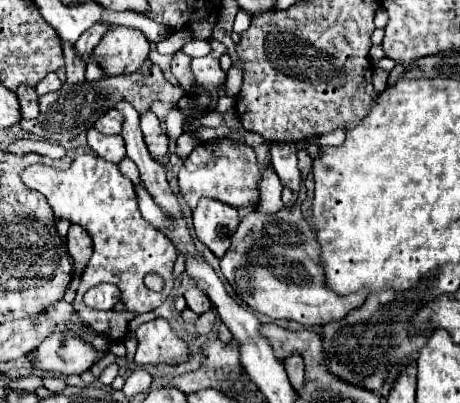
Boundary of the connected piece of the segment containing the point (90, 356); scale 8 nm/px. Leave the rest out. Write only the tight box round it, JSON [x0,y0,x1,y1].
[32,334,106,376]

